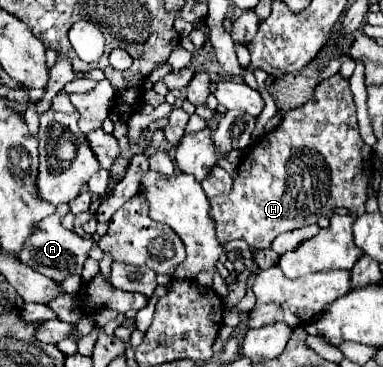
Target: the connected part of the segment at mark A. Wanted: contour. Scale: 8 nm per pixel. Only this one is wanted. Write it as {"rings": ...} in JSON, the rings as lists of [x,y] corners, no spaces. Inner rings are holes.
{"rings":[[[67,203],[59,204],[54,214],[50,214],[38,222],[38,228],[34,228],[30,240],[26,240],[26,244],[22,246],[22,252],[18,252],[18,260],[22,264],[34,268],[36,272],[40,272],[56,282],[62,282],[70,274],[82,274],[82,264],[88,258],[88,250],[92,248],[92,240],[84,240],[60,224],[62,215],[68,212]]]}

